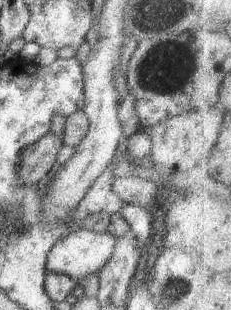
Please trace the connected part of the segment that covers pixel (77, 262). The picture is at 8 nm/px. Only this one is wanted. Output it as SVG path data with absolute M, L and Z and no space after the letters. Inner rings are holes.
M81 227L60 238L47 255L47 271L69 275L77 282L96 274L111 258L117 237Z

